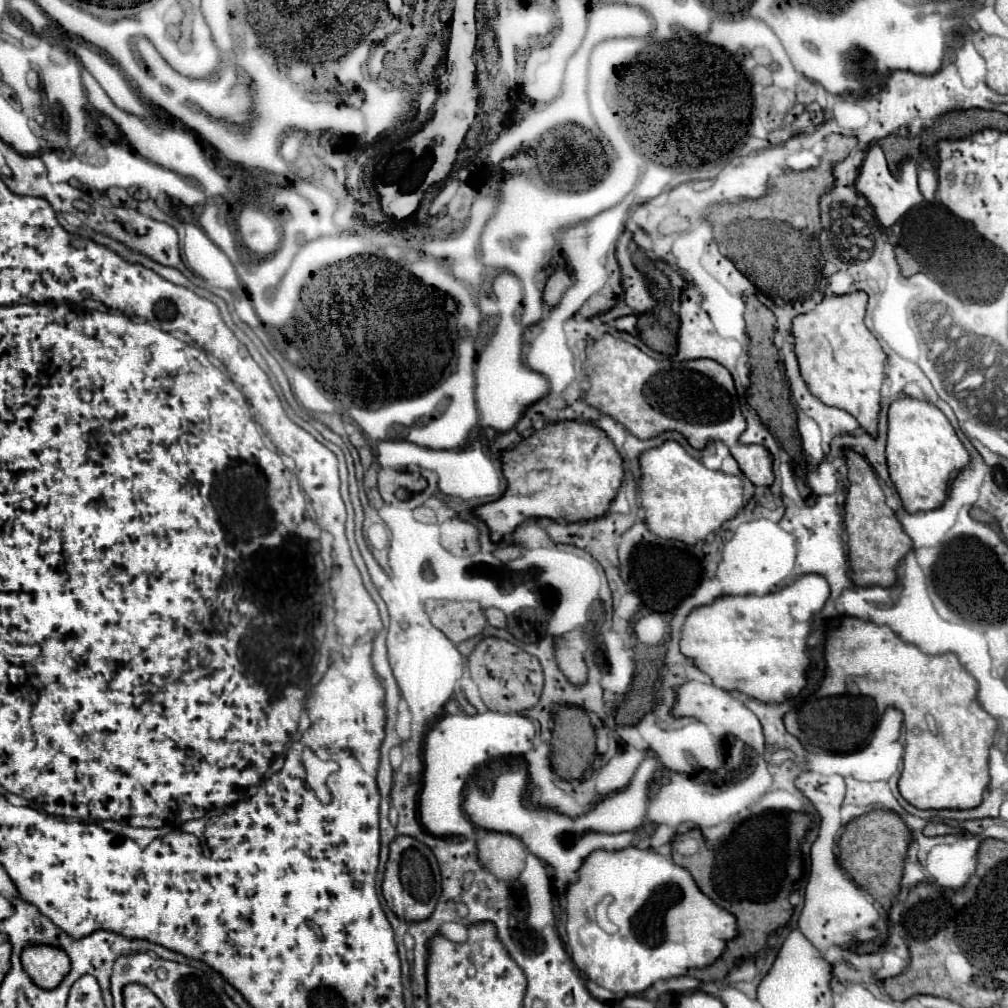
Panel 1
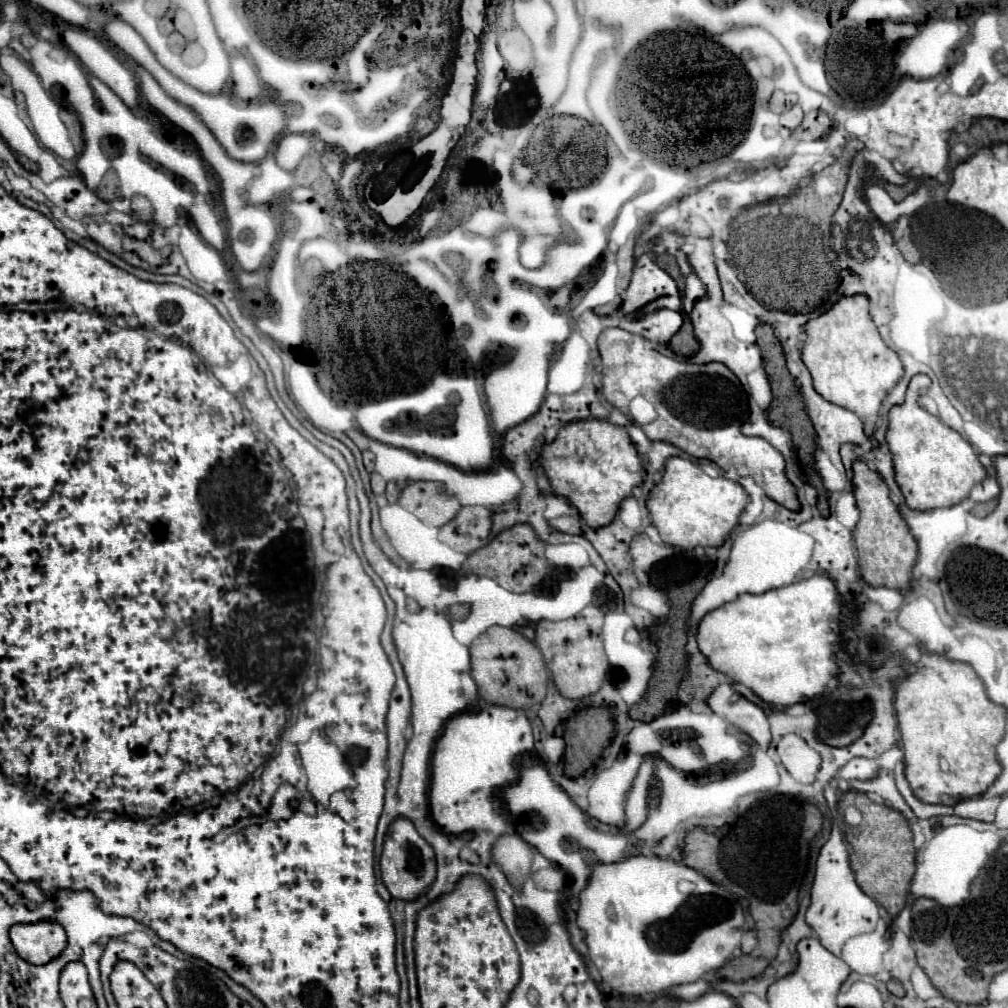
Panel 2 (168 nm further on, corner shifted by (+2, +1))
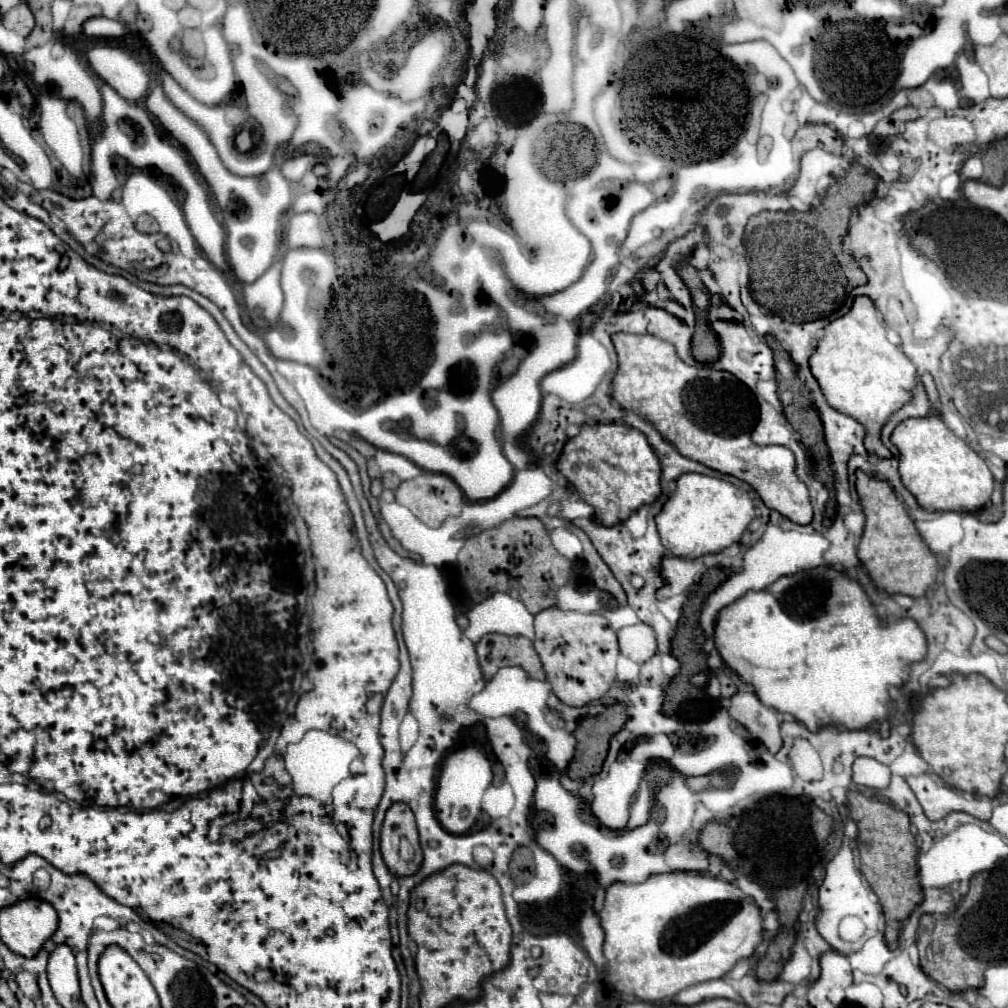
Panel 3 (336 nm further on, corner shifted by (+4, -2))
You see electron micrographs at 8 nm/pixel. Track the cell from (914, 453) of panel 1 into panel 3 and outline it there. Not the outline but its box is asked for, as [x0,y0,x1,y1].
[891,413,993,511]

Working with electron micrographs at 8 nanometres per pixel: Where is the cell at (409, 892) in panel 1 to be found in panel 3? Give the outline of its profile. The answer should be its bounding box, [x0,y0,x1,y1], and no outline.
[381,803,423,875]

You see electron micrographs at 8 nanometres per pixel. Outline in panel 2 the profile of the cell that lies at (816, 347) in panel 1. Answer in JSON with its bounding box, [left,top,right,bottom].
[801,296,903,438]

